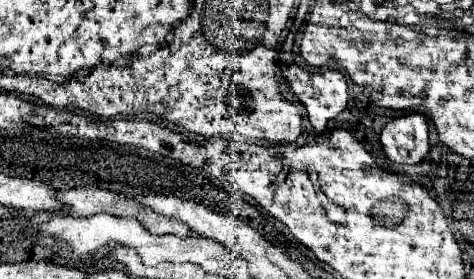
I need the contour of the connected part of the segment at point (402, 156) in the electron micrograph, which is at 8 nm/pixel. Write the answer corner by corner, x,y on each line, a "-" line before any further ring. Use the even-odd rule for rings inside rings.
419,112
395,118
381,130
381,146
391,162
397,164
421,162
429,152
427,118

